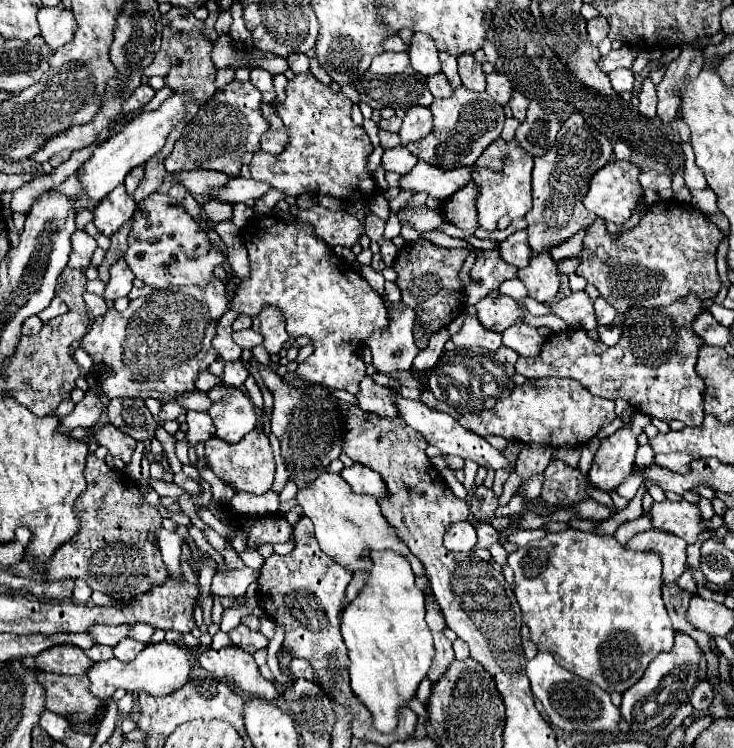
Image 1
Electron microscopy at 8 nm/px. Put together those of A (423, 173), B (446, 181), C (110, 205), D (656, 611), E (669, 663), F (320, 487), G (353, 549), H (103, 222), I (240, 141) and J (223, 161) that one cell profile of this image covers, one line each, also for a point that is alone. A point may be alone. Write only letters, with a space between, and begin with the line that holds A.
A B
C H
D
E
F G
I J

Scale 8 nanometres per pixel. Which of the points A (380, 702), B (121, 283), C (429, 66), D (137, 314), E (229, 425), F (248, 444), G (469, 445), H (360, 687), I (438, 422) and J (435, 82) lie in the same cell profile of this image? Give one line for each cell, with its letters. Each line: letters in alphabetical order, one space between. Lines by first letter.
A H
B
C
D
E
F
G I
J

